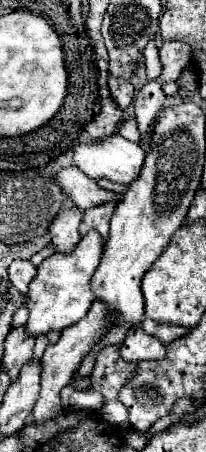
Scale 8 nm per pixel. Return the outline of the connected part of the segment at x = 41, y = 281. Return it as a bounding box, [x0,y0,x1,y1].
[26,232,104,338]

